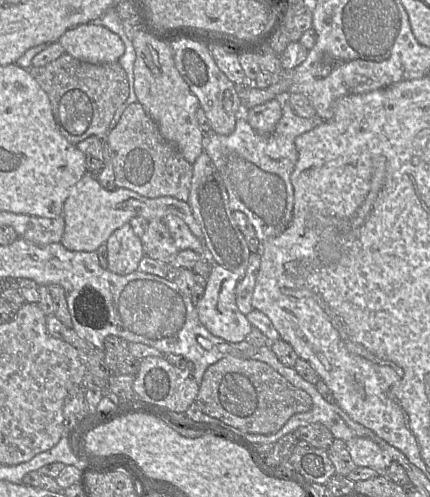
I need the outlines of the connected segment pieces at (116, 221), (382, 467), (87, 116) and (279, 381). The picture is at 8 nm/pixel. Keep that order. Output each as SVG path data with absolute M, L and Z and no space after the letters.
M86 173L73 186L64 203L65 228L60 243L69 251L95 252L100 245L106 244L107 239L115 230L129 223L131 218L139 216L146 220L153 220L163 219L168 215L180 217L192 233L202 240L203 231L188 202L170 196L146 198L126 188L108 191L99 184L95 176Z
M354 437L345 443L357 467L369 467L384 472L393 462L392 458L370 439Z
M65 52L45 66L28 70L46 92L60 133L73 145L90 136L105 138L116 110L129 96L128 77L119 63L90 64Z
M232 356L207 368L195 403L204 414L224 424L260 435L275 434L293 415L309 412L313 407L307 392L292 385L267 363Z

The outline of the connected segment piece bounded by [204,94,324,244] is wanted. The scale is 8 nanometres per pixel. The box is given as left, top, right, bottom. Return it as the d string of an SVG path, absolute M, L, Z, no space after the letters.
M280 94L276 98L282 105L282 117L271 136L263 137L258 135L247 120L241 116L236 120L236 127L233 133L229 135L220 135L214 132L205 134L204 151L211 158L223 180L227 189L231 210L241 211L247 216L261 244L282 234L292 221L294 195L290 177L298 160L295 139L324 122L318 115L310 118L296 115L289 104L289 94Z

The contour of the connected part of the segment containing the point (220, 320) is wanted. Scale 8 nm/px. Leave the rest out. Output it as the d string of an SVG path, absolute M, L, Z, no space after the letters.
M212 263L204 295L196 305L199 320L207 330L212 335L222 338L230 343L244 341L253 327L246 315L242 314L236 305L235 289L239 280L240 279L234 273L216 263Z

